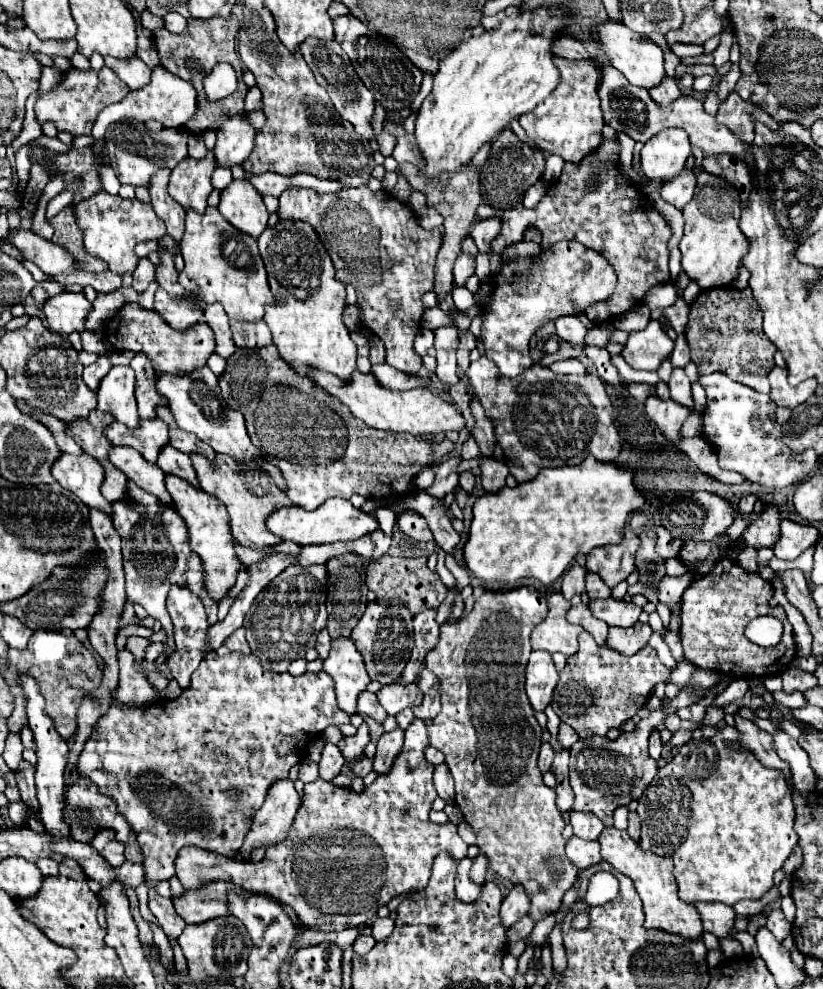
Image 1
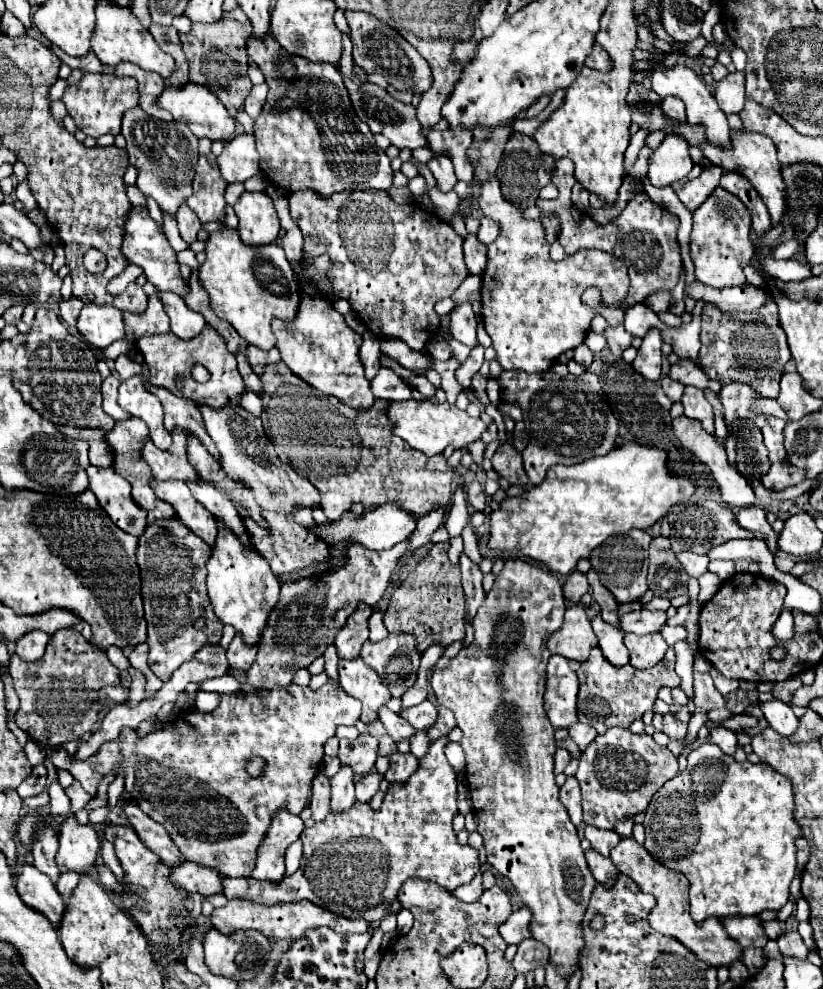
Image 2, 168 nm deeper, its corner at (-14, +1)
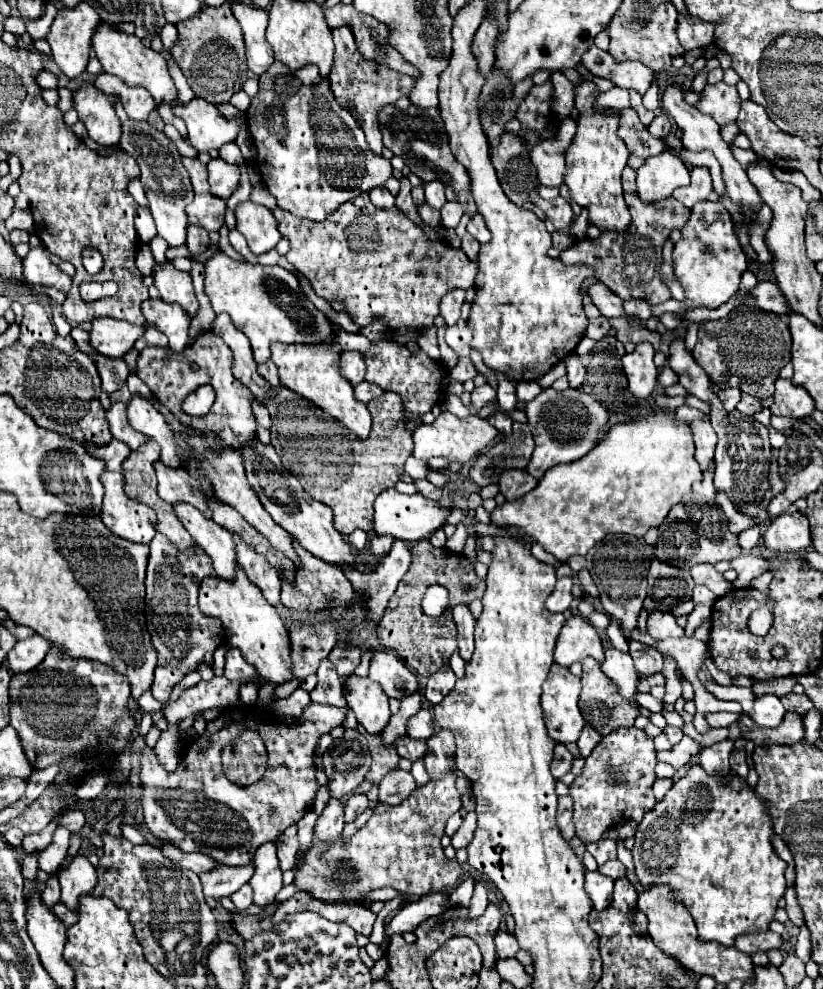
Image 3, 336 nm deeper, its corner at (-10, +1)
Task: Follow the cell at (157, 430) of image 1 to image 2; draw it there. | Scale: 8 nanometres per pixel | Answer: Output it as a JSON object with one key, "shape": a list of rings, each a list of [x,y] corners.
{"shape":[[[180,428],[172,430],[172,446],[168,450],[158,450],[150,440],[142,446],[142,458],[152,468],[154,478],[158,480],[196,480],[198,474],[188,462],[186,452],[186,434]]]}

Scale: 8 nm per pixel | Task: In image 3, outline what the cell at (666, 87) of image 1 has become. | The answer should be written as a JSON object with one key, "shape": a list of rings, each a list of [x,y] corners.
{"shape":[[[658,114],[652,120],[652,124],[648,126],[648,132],[654,134],[654,136],[658,136],[658,138],[666,138],[670,134],[670,130],[672,130],[672,124],[670,124],[670,120],[668,120],[666,114]]]}

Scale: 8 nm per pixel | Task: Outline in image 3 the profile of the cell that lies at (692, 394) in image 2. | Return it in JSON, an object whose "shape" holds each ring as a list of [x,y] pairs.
{"shape":[[[694,420],[690,424],[696,444],[696,460],[700,464],[700,470],[708,470],[712,464],[712,454],[716,448],[716,432],[712,430],[708,420]]]}

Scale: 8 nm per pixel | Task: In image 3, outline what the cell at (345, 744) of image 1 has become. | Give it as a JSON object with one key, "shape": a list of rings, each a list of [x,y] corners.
{"shape":[[[358,766],[358,768],[352,768],[350,772],[334,772],[332,778],[330,778],[330,784],[328,784],[328,790],[330,790],[330,796],[336,798],[336,800],[342,800],[346,798],[348,794],[352,794],[364,780],[366,772],[368,772],[370,766]]]}

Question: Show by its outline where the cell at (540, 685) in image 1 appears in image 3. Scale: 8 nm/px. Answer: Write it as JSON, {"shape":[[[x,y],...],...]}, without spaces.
{"shape":[[[552,666],[546,682],[542,684],[542,710],[548,736],[558,744],[576,742],[584,726],[578,708],[580,678],[570,674],[568,668]]]}

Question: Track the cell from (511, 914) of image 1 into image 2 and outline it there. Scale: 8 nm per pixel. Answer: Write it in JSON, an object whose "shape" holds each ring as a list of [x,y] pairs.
{"shape":[[[522,906],[500,926],[500,934],[506,940],[506,944],[520,944],[524,938],[530,938],[530,918],[532,912],[526,906]]]}

